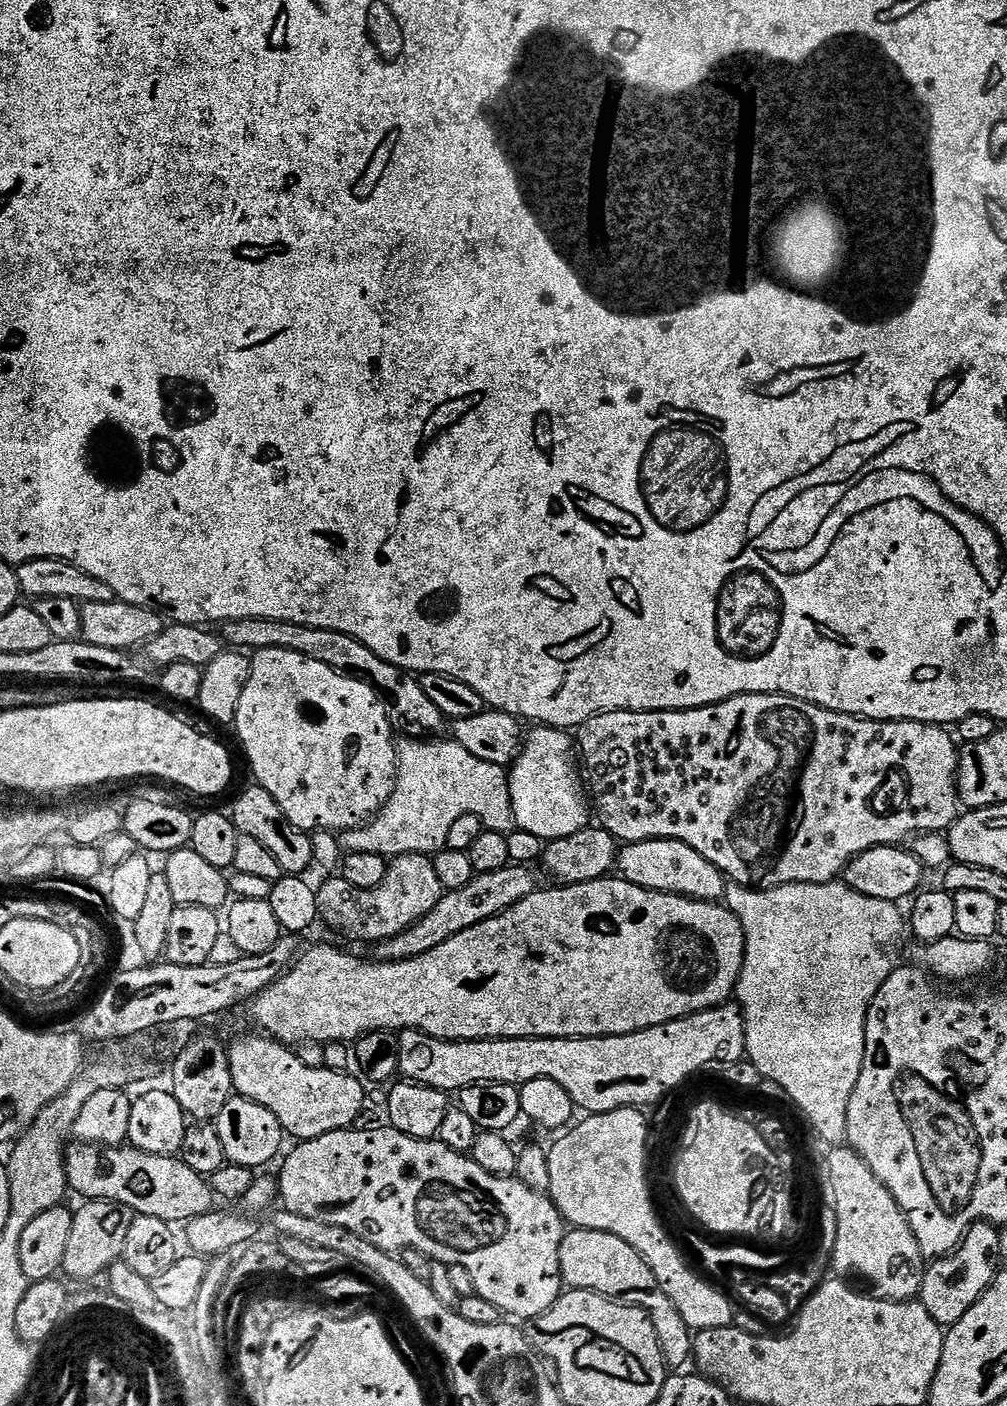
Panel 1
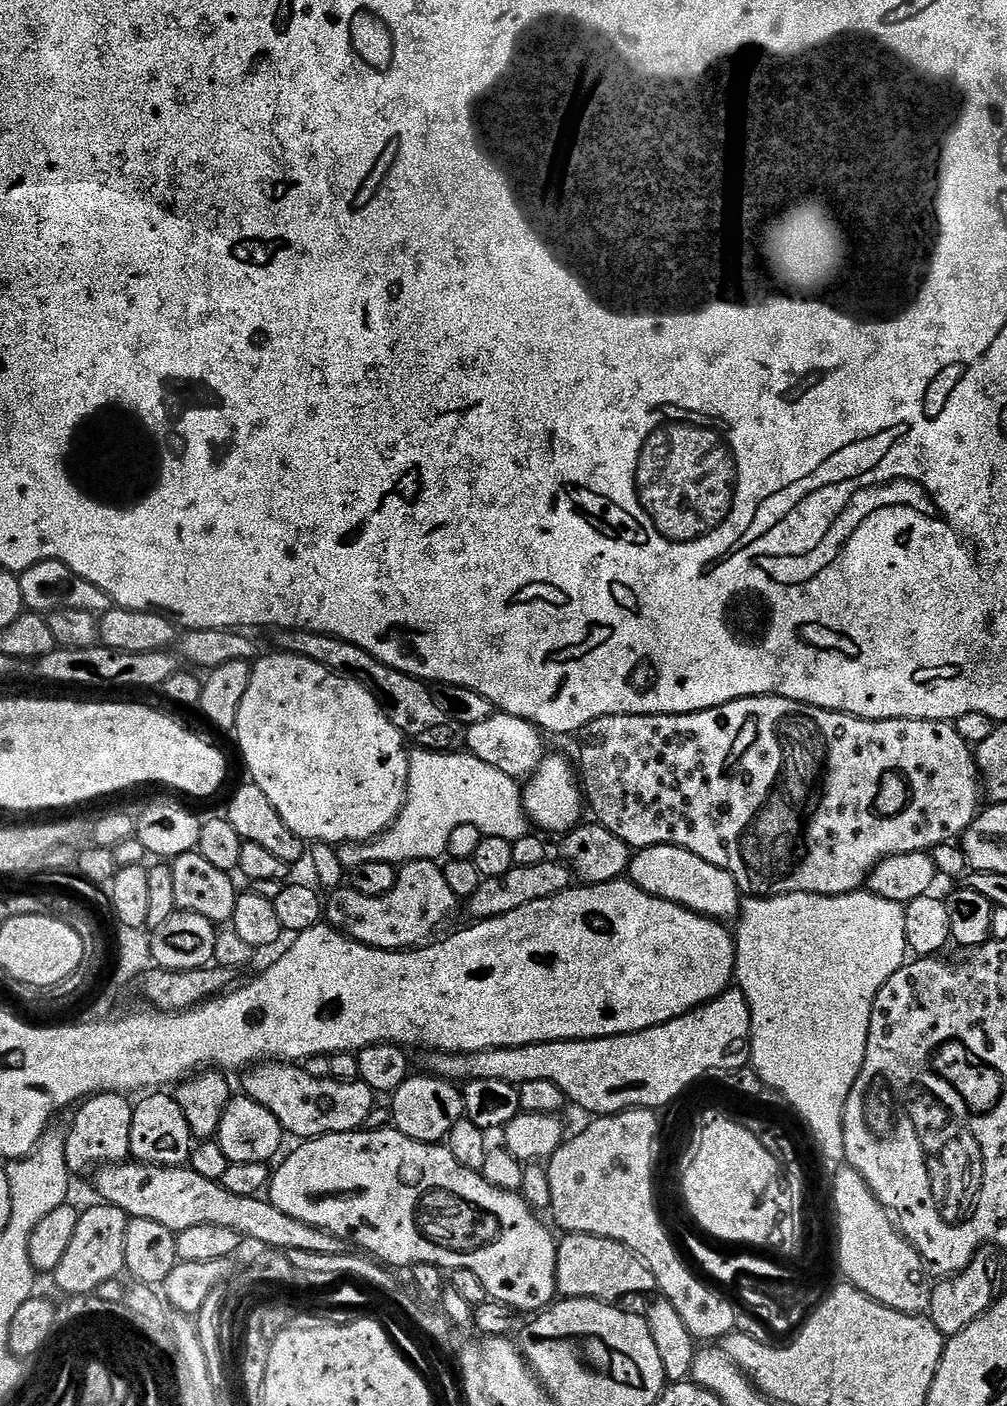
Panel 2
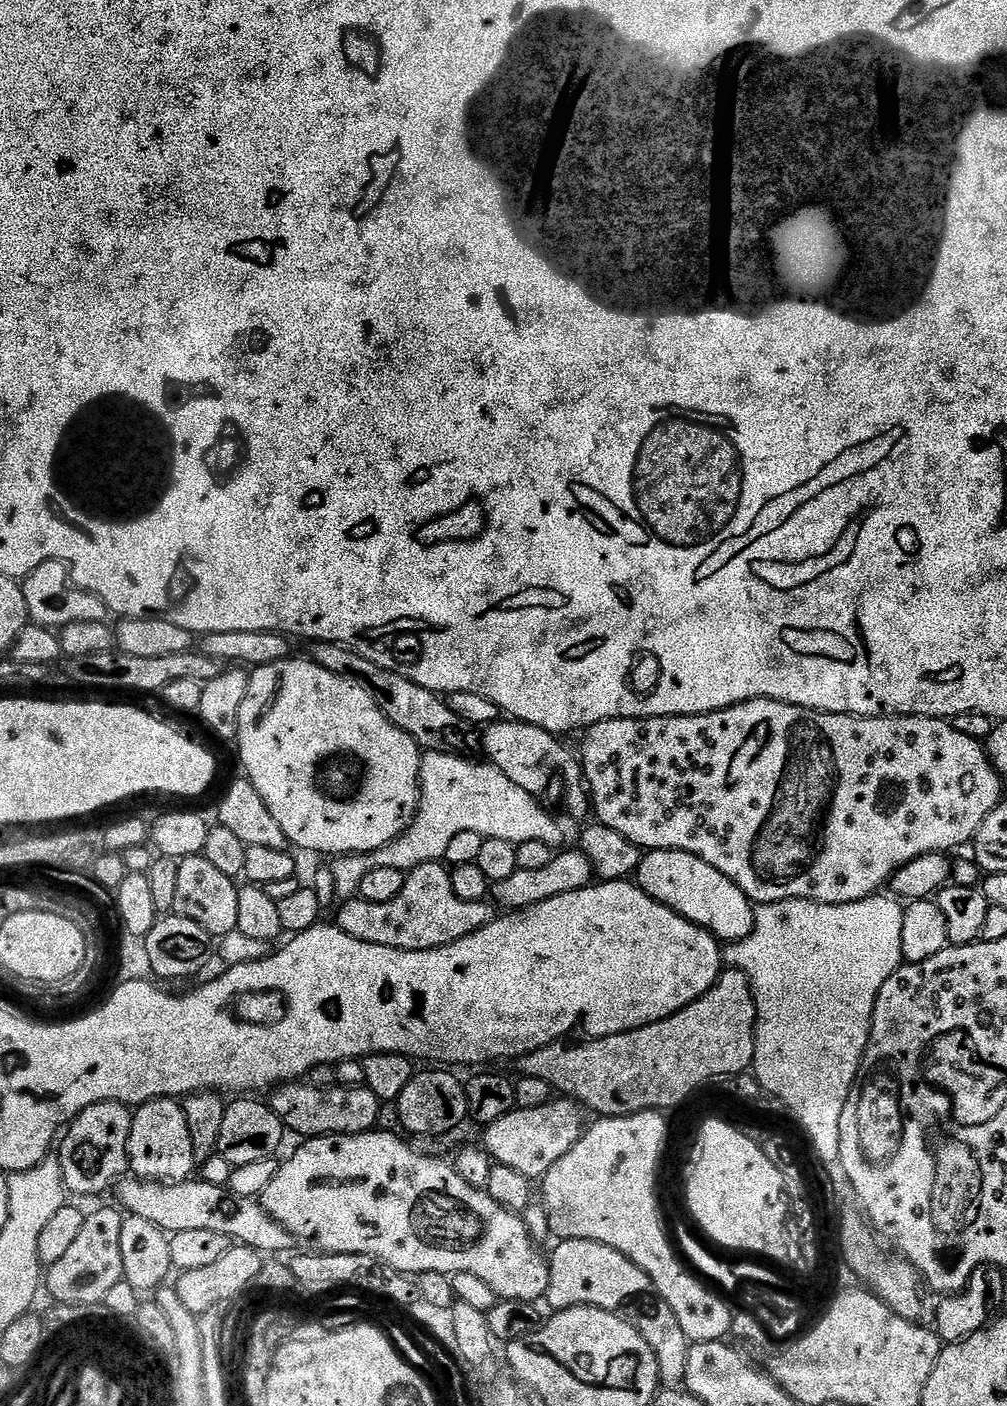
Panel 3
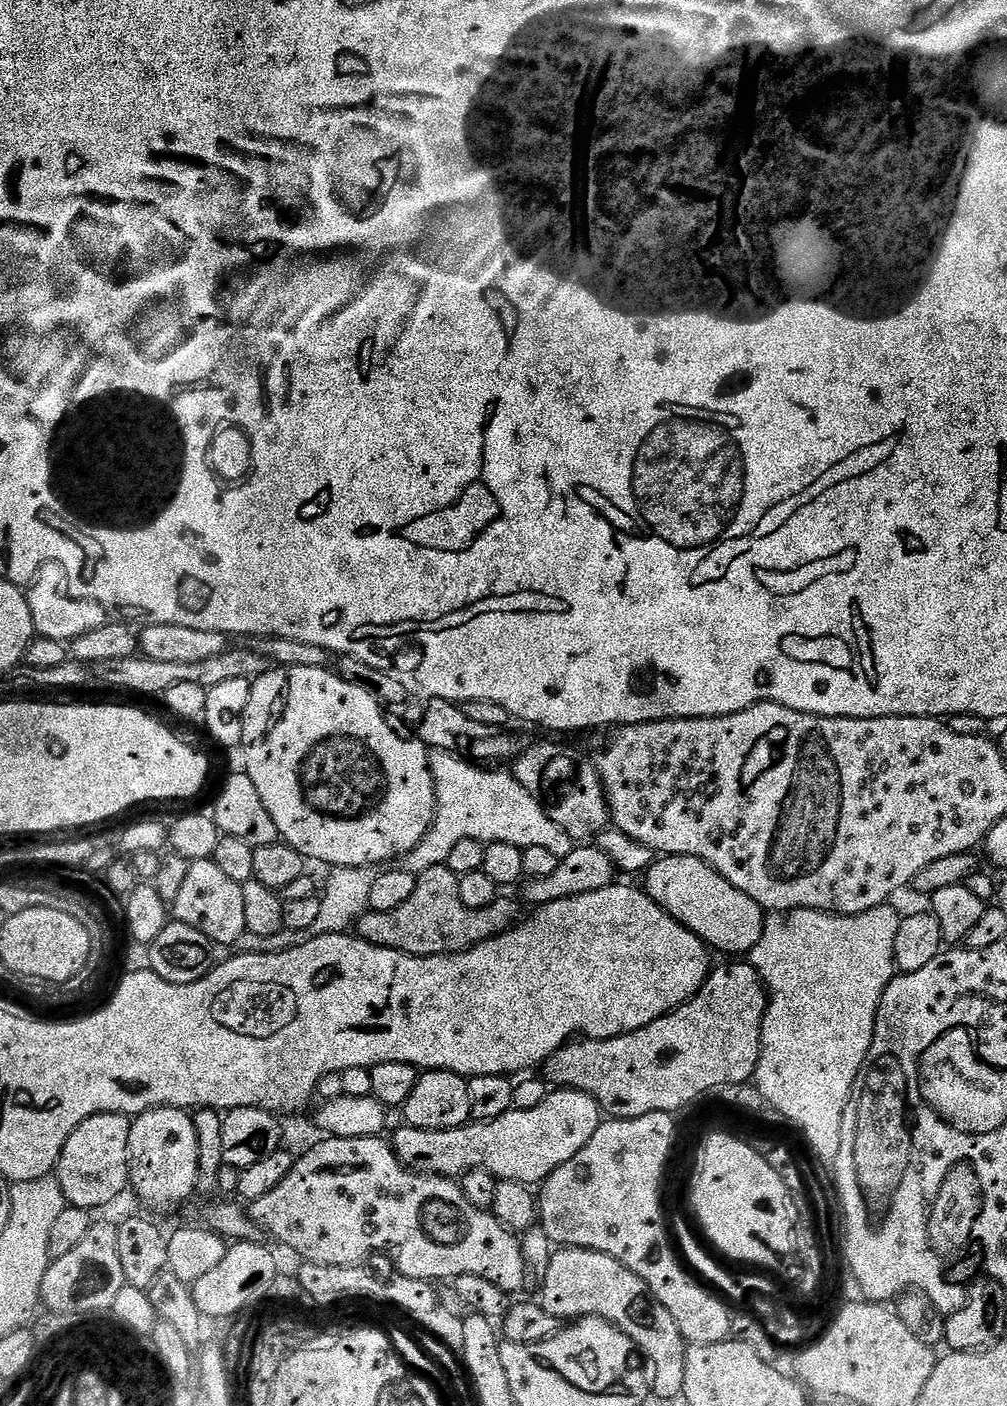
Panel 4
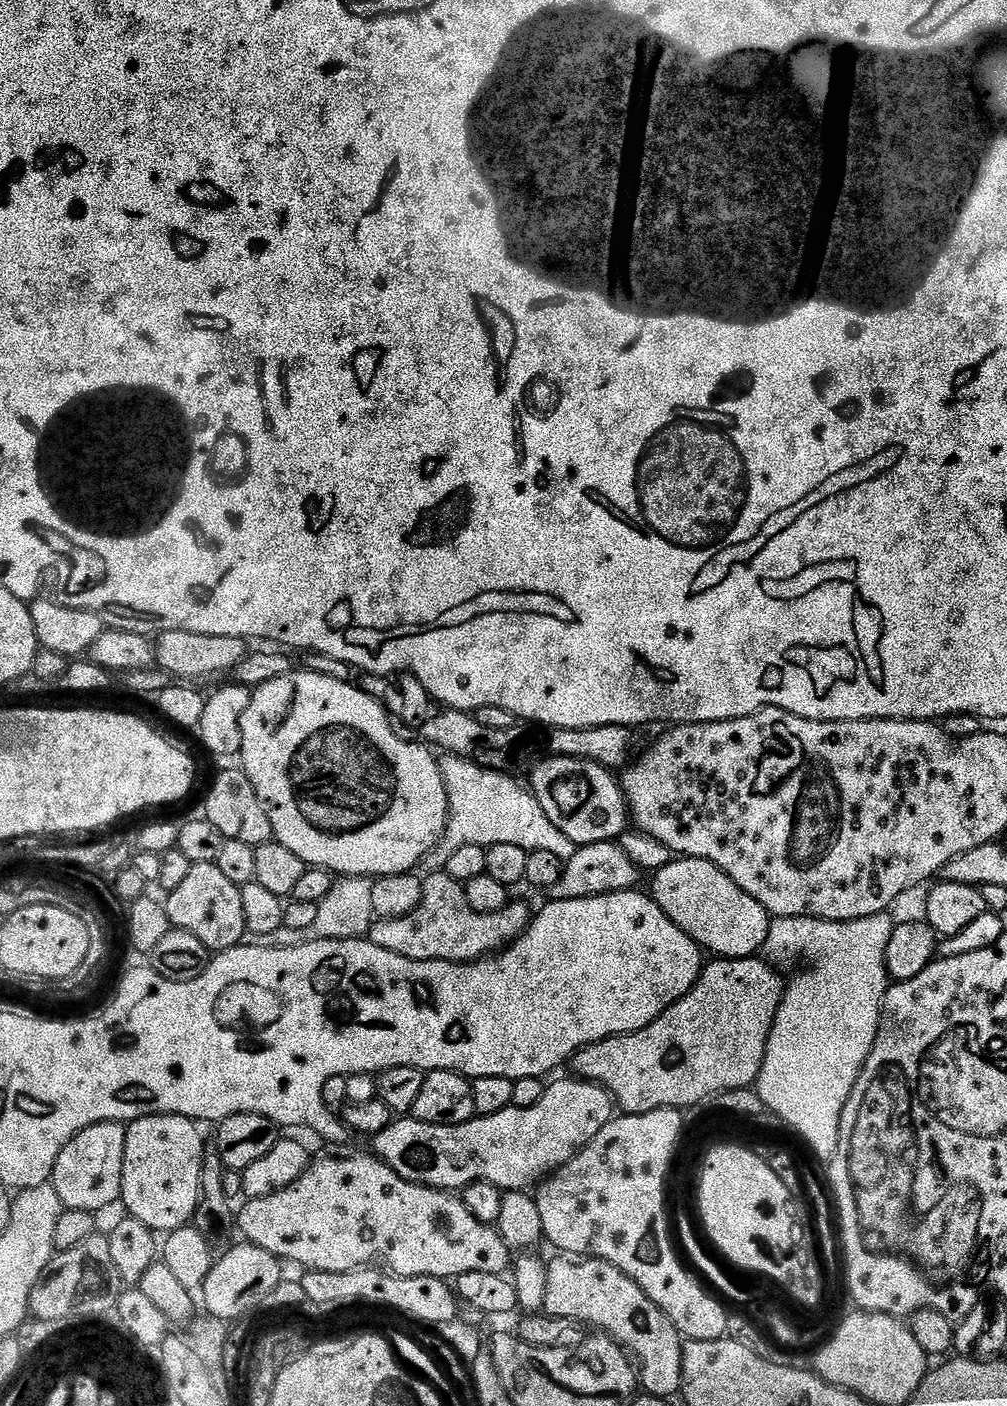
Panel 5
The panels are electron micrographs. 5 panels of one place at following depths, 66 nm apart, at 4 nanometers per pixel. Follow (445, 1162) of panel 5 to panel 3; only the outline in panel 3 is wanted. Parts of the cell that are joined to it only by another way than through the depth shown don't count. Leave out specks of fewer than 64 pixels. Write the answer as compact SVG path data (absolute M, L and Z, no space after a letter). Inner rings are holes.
M553 1098L547 1104L533 1108L517 1108L498 1118L498 1122L487 1125L485 1132L488 1133L482 1144L496 1164L510 1166L510 1170L518 1170L518 1174L529 1178L542 1178L550 1166L578 1142L586 1127L583 1115L581 1105L567 1098Z

